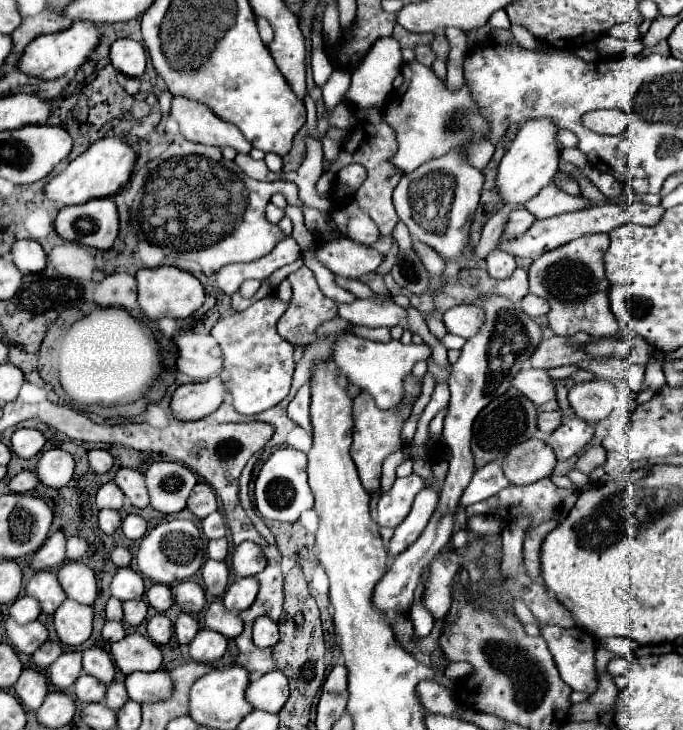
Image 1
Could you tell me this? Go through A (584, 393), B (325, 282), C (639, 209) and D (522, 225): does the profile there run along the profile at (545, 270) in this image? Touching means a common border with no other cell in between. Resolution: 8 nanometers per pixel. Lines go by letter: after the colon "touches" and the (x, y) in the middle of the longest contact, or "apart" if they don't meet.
A: apart
B: apart
C: touches (574, 239)
D: apart

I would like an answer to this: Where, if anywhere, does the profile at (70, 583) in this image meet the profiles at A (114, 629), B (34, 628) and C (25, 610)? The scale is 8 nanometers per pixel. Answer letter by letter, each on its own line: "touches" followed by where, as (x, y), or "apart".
A: apart
B: apart
C: apart

